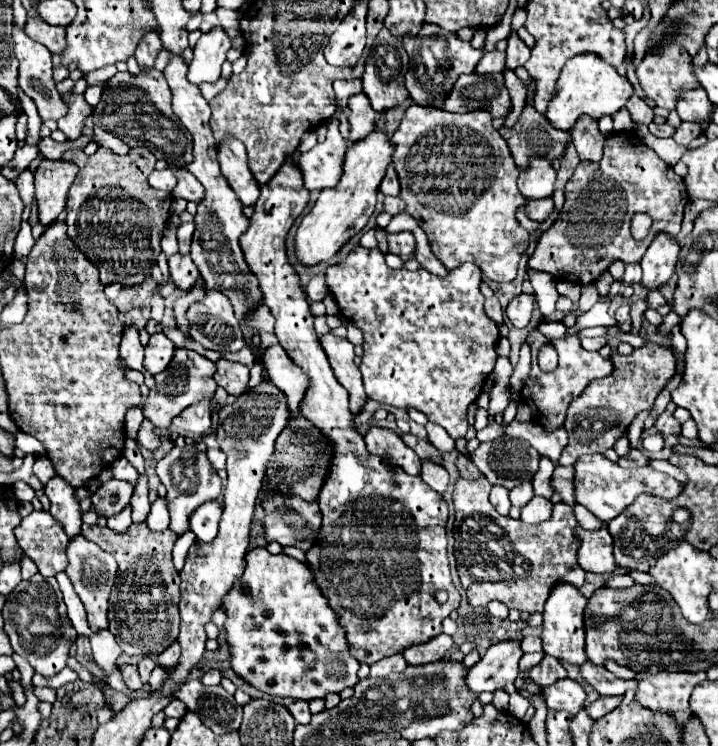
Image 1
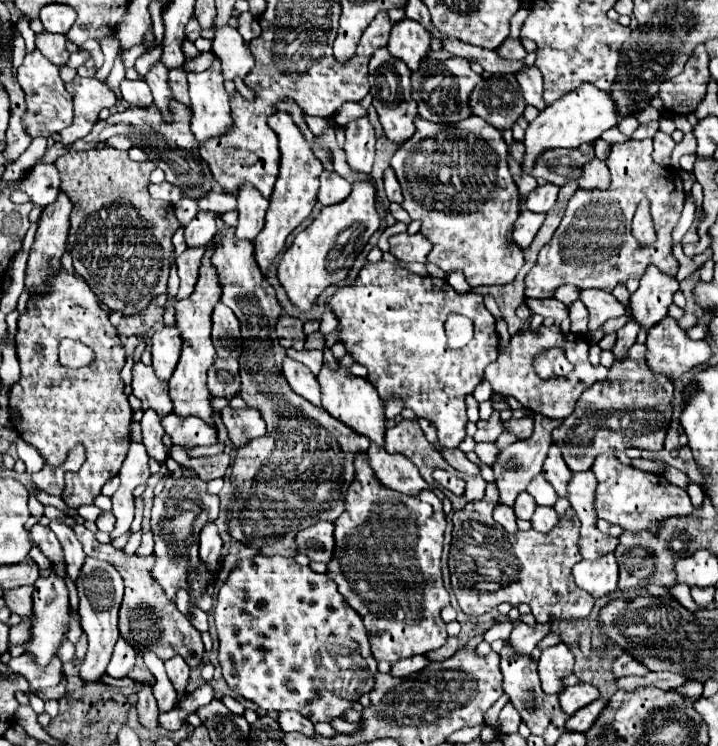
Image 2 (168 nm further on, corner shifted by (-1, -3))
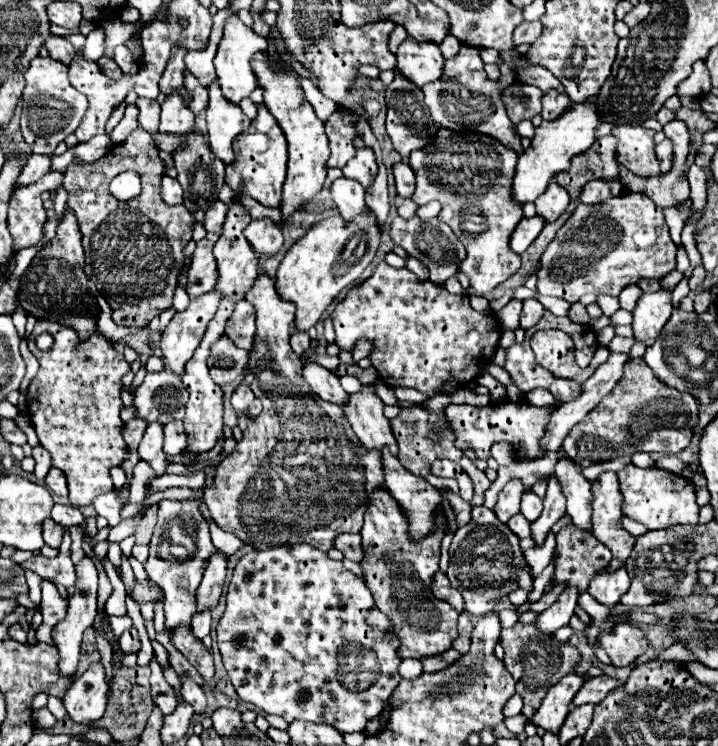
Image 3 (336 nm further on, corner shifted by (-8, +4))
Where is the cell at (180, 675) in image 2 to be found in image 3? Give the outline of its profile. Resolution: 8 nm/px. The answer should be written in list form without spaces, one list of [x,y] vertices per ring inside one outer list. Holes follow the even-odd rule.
[[[182,674],[182,698],[188,704],[192,704],[194,712],[204,712],[204,708],[206,708],[206,696],[204,696],[202,688],[188,674]]]

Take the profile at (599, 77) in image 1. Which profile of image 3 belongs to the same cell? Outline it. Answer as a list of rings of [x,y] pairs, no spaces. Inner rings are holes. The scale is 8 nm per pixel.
[[[584,100],[580,104],[570,104],[558,118],[554,120],[542,120],[542,124],[536,128],[536,134],[532,138],[532,146],[528,150],[524,150],[524,158],[518,158],[518,166],[516,166],[516,176],[514,176],[514,198],[520,200],[520,204],[526,202],[534,202],[544,188],[548,186],[550,178],[556,172],[568,170],[568,162],[574,154],[580,154],[584,150],[588,150],[594,140],[596,140],[596,128],[600,126],[600,112],[598,112],[598,104],[594,100]]]

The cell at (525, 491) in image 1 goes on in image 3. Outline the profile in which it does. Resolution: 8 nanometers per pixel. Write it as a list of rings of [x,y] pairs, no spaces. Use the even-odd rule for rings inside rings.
[[[526,490],[524,494],[522,494],[522,514],[530,520],[530,522],[534,522],[538,516],[540,516],[540,510],[542,510],[542,498],[540,496],[536,496],[532,490]]]

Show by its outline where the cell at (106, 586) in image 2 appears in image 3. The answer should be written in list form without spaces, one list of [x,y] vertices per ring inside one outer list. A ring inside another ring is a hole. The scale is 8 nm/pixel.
[[[92,662],[88,670],[72,682],[70,690],[62,700],[68,716],[74,722],[88,724],[100,718],[100,714],[104,714],[106,696],[108,696],[106,670],[102,662]]]

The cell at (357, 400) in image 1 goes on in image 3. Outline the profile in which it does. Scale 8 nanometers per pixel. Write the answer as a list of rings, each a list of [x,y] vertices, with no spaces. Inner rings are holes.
[[[364,384],[362,390],[358,394],[350,394],[346,404],[342,406],[352,430],[356,432],[358,440],[366,446],[366,448],[376,448],[382,450],[384,446],[390,448],[390,452],[396,456],[396,440],[394,434],[390,430],[390,420],[384,416],[384,402],[376,396],[376,384]]]

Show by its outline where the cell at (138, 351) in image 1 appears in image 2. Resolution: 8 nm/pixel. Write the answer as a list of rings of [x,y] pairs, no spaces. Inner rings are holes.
[[[143,363],[133,365],[133,395],[141,401],[141,411],[153,409],[159,417],[165,417],[173,411],[169,397],[169,385],[161,381],[155,371]]]

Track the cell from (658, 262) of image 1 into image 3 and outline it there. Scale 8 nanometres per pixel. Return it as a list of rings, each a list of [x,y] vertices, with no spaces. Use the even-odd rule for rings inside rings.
[[[660,288],[656,292],[646,292],[640,296],[636,308],[634,308],[634,338],[644,342],[646,346],[652,346],[654,340],[660,336],[660,330],[668,322],[672,314],[672,290]]]

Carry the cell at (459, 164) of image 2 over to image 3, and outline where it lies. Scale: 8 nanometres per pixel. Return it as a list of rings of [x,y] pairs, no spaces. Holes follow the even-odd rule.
[[[438,128],[434,140],[414,150],[408,162],[416,174],[416,192],[412,200],[418,206],[438,200],[442,204],[438,220],[448,224],[466,246],[460,272],[470,278],[472,290],[478,296],[490,294],[500,282],[516,274],[520,268],[520,254],[510,250],[510,236],[524,218],[522,204],[516,202],[512,194],[518,154],[496,138],[474,130]]]

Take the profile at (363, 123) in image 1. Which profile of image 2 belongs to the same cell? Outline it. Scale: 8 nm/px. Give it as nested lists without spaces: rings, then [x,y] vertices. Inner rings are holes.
[[[367,117],[355,119],[347,125],[345,131],[345,153],[347,153],[347,165],[363,175],[371,173],[373,157],[375,157],[375,133]]]

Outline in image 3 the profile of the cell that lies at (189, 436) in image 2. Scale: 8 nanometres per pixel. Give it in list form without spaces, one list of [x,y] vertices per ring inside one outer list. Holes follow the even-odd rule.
[[[174,420],[174,422],[168,422],[164,426],[164,450],[166,454],[174,456],[174,454],[182,454],[188,446],[188,436],[182,428],[182,422],[180,420]]]

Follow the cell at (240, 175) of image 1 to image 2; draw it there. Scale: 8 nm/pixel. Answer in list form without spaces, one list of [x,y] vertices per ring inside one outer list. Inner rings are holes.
[[[249,185],[241,187],[237,193],[237,211],[239,211],[239,225],[235,231],[237,239],[255,241],[257,233],[265,227],[265,213],[269,209],[269,201],[261,197],[261,193]]]

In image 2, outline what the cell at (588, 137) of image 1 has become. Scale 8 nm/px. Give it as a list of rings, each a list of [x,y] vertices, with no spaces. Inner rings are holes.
[[[593,159],[591,163],[585,165],[583,177],[577,183],[579,189],[607,189],[611,185],[611,175],[607,165],[599,159]]]

